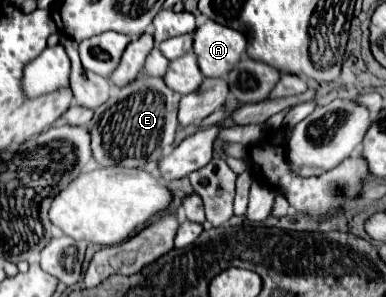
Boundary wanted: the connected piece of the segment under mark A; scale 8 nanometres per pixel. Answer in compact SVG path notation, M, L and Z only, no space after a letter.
M206 21L194 31L194 53L204 77L226 77L246 49L246 35Z

